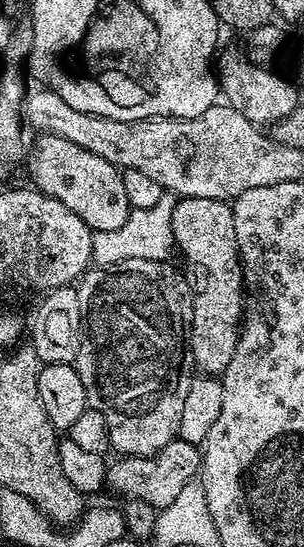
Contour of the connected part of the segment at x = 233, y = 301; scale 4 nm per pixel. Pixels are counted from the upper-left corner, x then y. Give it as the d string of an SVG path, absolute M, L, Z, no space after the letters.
M178 198L173 207L171 229L176 250L185 258L184 270L193 288L193 316L189 319L187 351L198 372L217 377L231 365L231 357L235 357L243 318L245 281L241 274L241 254L235 241L232 206L224 199Z

